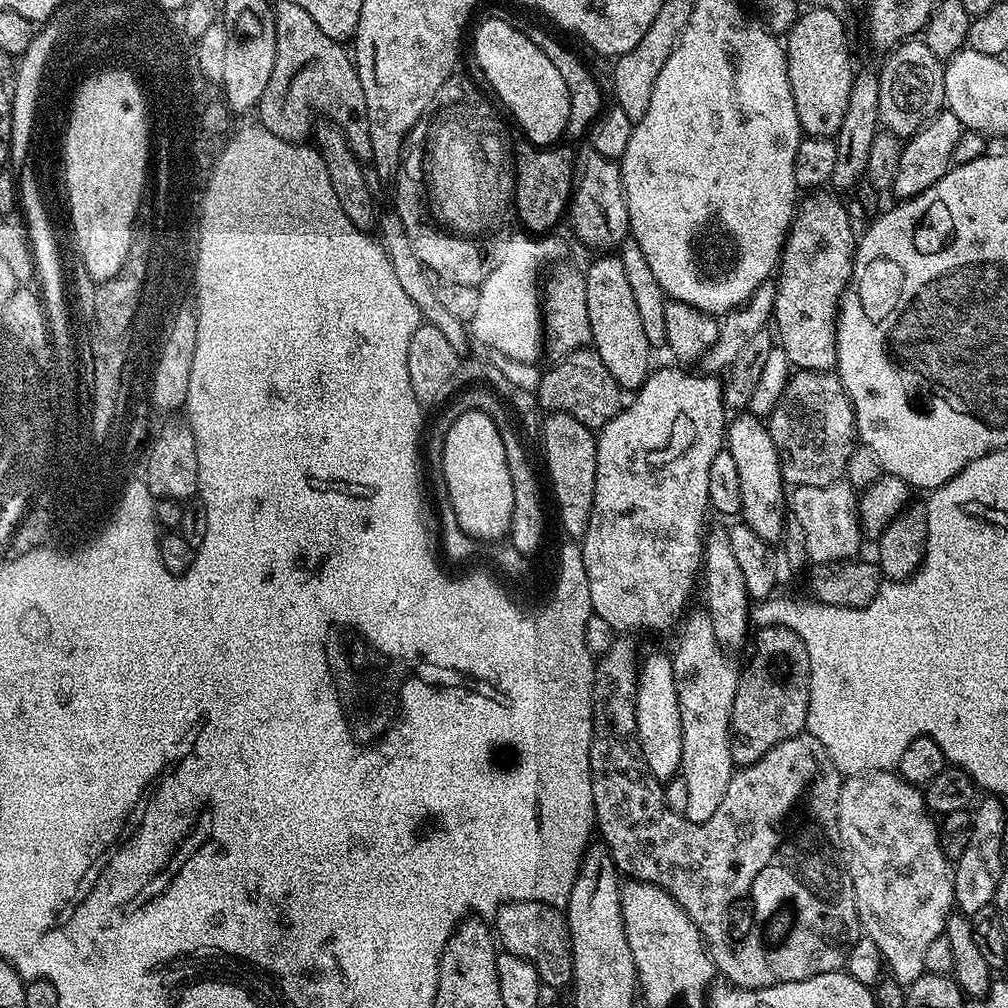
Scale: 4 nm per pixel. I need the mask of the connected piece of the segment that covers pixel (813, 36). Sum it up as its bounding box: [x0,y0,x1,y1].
[786,7,854,137]

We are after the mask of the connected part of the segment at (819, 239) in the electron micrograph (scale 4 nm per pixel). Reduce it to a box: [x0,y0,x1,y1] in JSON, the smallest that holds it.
[772,190,858,372]

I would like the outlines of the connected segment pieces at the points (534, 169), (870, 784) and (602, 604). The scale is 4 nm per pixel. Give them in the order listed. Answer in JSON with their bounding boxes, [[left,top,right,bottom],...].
[[514,138,574,234],[838,771,955,986],[582,368,726,634]]

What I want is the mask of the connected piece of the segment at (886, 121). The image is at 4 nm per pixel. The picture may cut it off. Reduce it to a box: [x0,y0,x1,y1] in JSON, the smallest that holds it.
[878,39,945,136]

